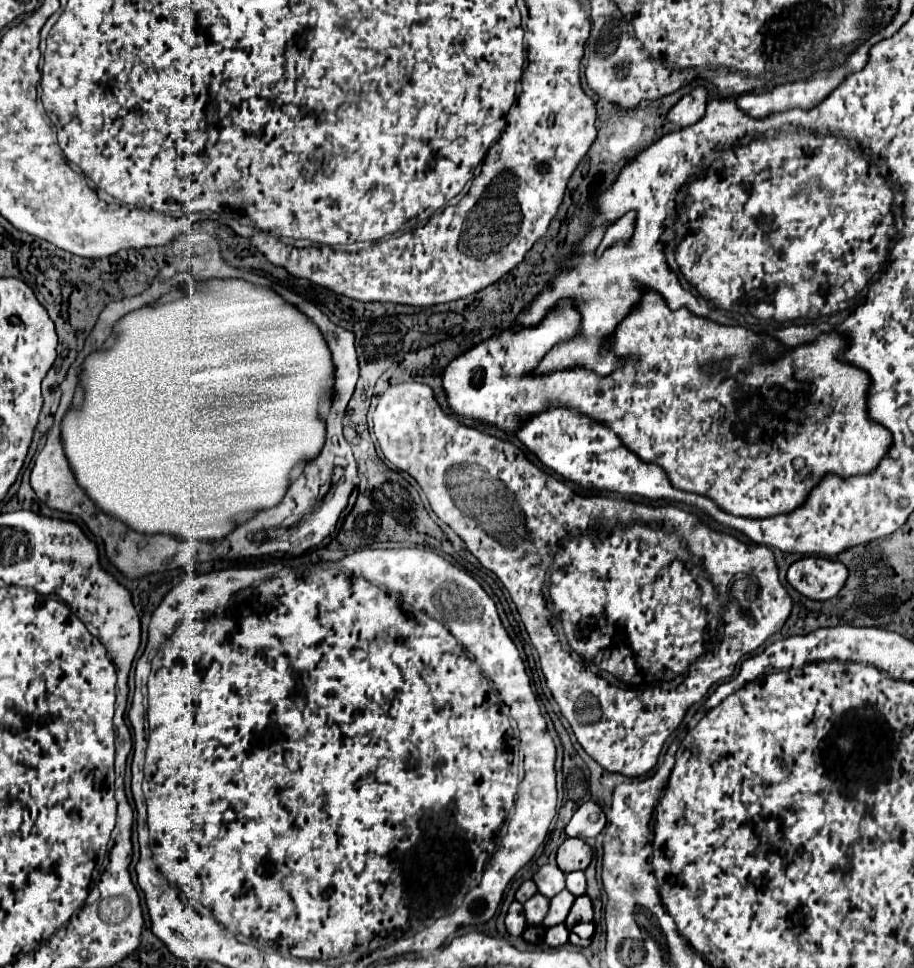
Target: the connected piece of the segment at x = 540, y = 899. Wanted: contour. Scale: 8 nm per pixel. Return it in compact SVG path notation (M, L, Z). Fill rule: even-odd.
M535 893L527 903L525 903L525 917L529 925L541 925L545 915L549 911L549 899L543 897L541 893Z

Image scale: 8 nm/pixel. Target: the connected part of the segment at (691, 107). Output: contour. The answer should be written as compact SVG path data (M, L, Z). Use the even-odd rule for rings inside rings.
M697 87L689 95L685 95L667 115L667 119L675 125L691 125L697 123L705 113L705 101L707 101L707 87Z

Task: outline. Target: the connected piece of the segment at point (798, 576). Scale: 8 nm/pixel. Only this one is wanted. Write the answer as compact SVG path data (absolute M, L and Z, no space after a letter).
M803 557L789 567L789 583L805 597L825 601L835 597L847 581L847 567L841 561Z

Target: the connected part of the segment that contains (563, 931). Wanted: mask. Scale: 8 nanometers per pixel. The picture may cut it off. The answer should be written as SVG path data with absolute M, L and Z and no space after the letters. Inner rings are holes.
M561 923L561 925L555 925L555 927L549 927L547 933L545 933L545 943L551 945L551 947L561 947L569 941L569 931L567 927Z

